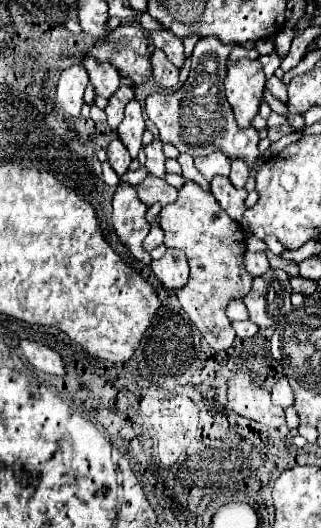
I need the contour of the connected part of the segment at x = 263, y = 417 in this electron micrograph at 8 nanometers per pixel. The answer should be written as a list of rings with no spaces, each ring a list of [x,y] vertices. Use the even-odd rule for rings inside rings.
[[[239,373],[229,382],[229,404],[231,410],[242,416],[249,416],[261,424],[279,428],[285,424],[285,410],[273,406],[269,392],[255,390],[252,392],[252,380],[249,373]]]

